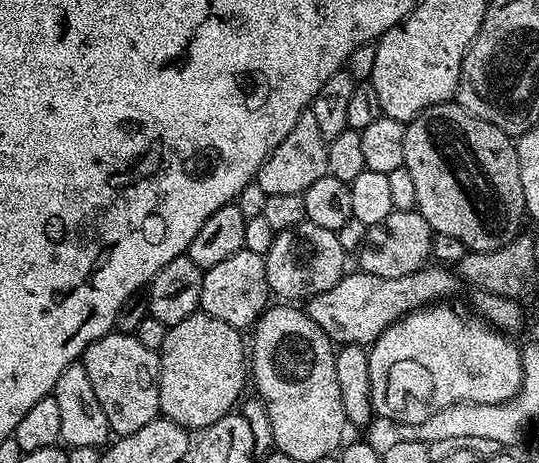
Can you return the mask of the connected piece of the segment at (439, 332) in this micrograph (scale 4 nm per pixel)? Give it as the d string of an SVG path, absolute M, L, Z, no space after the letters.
M439 302L424 308L418 308L414 312L408 313L403 320L398 320L392 326L388 326L380 334L380 338L369 345L370 353L370 397L372 406L378 416L383 416L398 424L419 425L425 422L430 416L446 407L452 407L454 404L498 404L514 398L521 389L522 380L522 353L519 345L514 345L509 335L498 331L493 324L486 323L481 315L473 314L469 316L466 312L461 312L458 308L453 308L450 302Z

